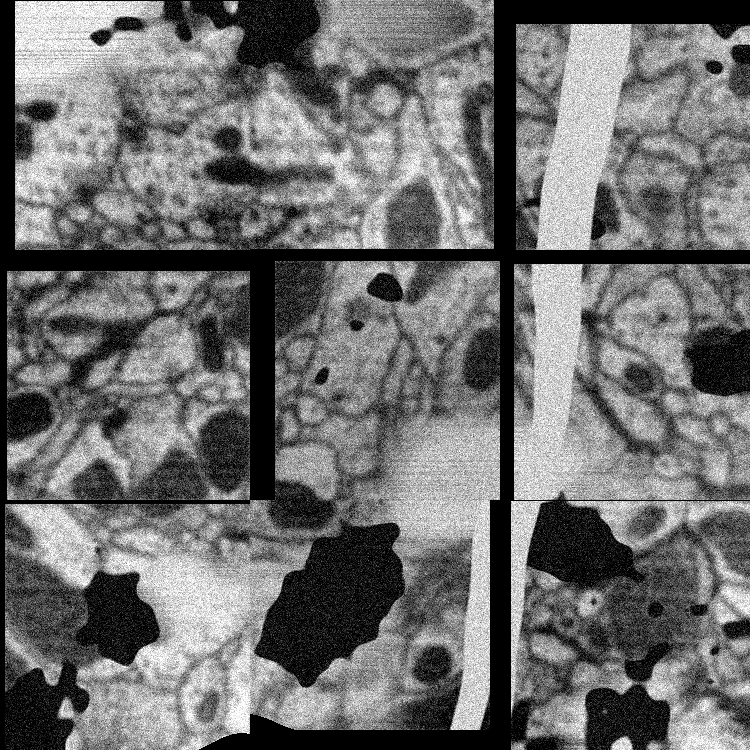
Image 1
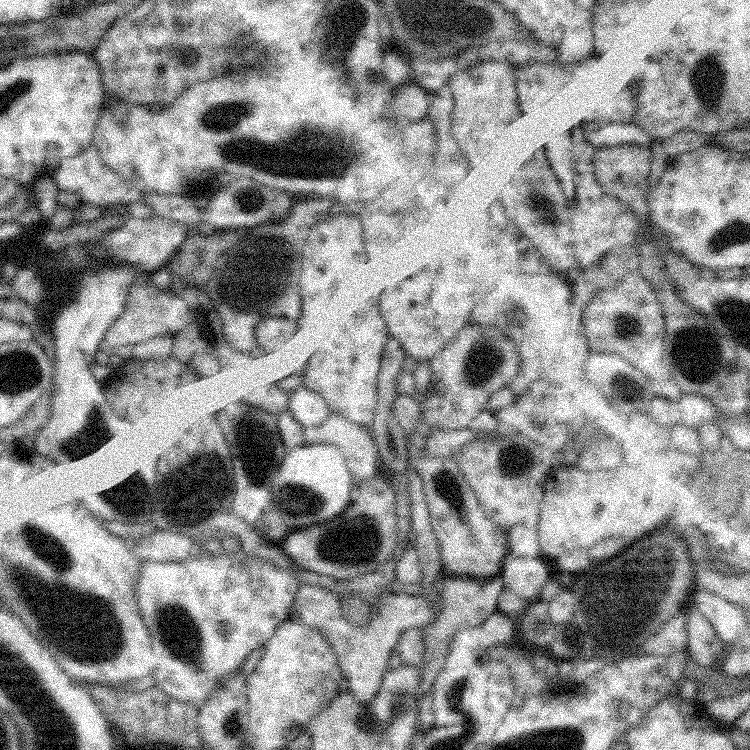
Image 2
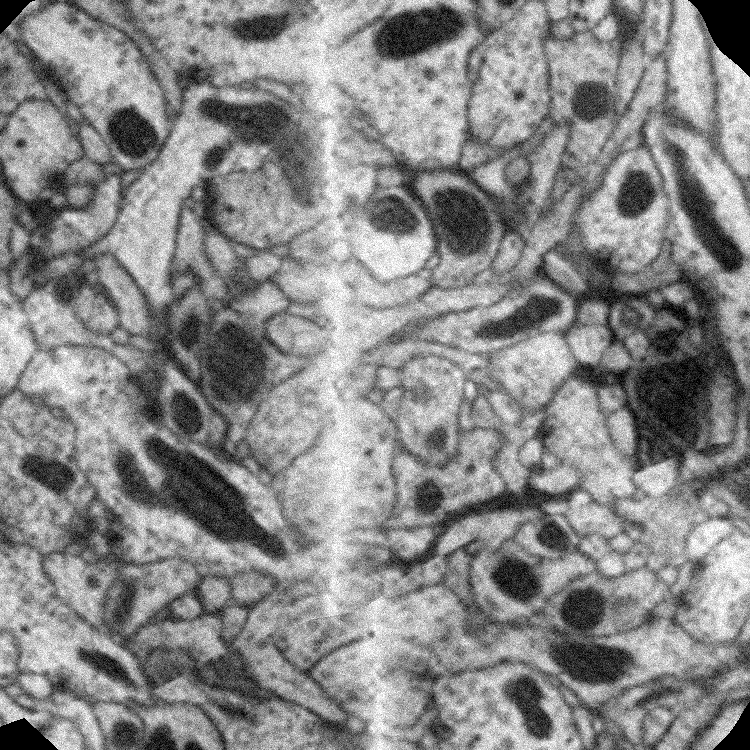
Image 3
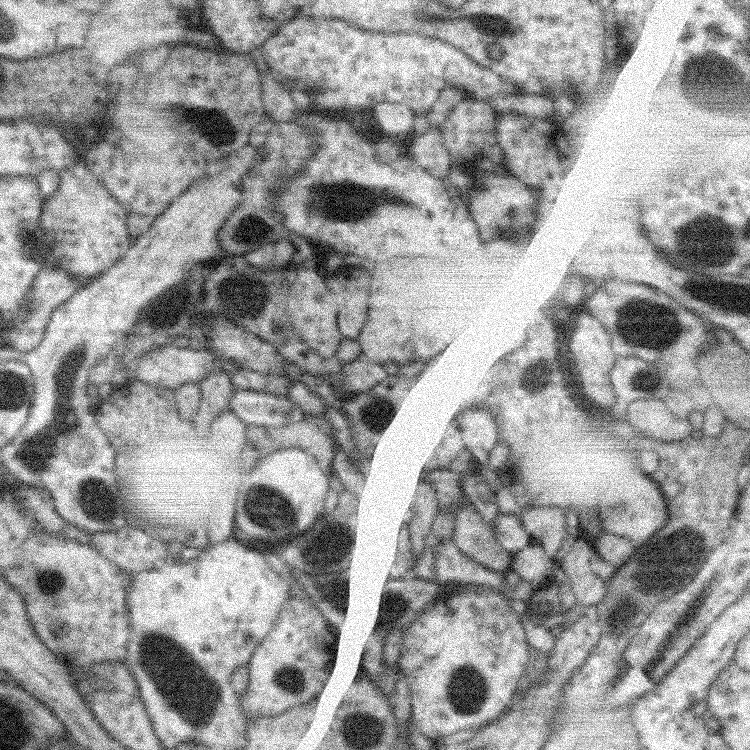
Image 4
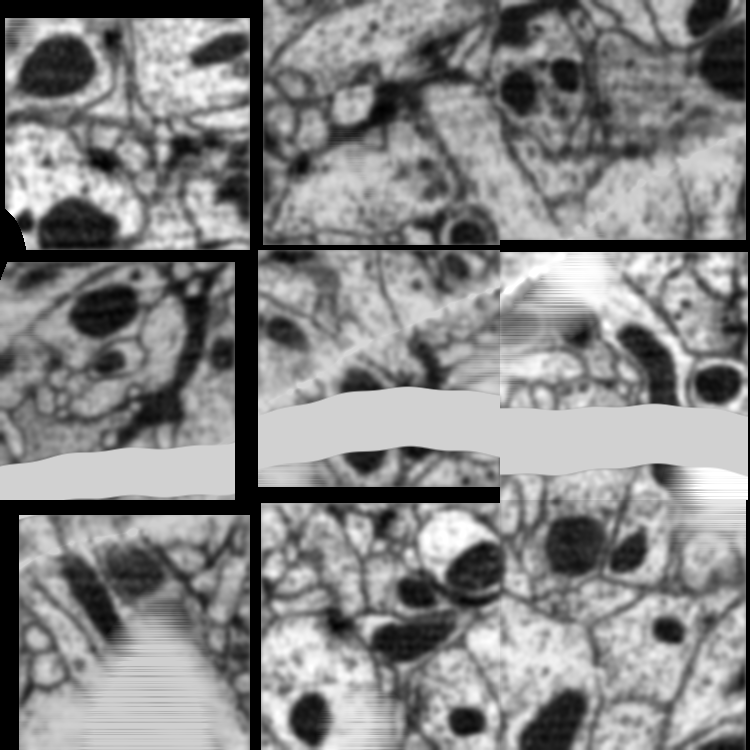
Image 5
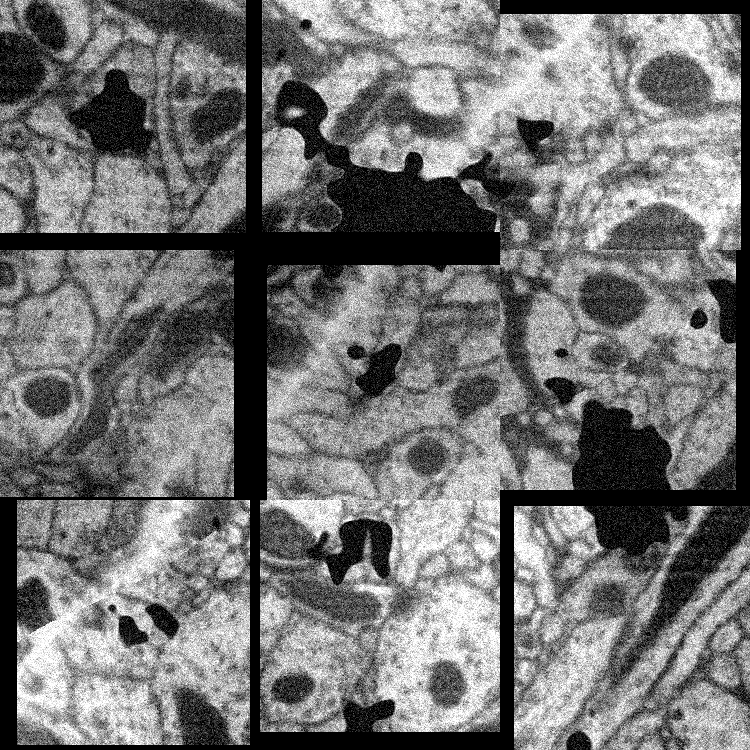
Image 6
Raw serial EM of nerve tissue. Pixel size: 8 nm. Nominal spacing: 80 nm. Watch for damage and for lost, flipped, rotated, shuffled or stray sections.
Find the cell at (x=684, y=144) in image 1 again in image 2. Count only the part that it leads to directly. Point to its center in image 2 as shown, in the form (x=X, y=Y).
(x=626, y=133)

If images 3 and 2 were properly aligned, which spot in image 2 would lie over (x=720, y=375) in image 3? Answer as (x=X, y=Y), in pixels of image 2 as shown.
(x=640, y=644)

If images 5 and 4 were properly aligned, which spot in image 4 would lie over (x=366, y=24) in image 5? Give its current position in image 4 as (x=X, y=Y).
(x=381, y=45)

